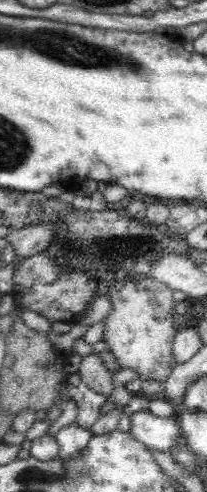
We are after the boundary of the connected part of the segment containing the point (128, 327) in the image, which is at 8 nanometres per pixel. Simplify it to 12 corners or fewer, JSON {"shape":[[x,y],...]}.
{"shape":[[137,275],[109,288],[105,340],[121,369],[177,366],[173,291]]}

